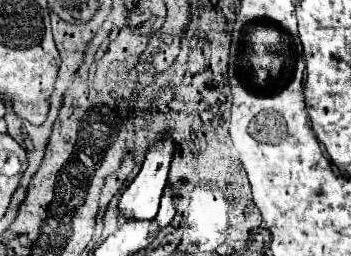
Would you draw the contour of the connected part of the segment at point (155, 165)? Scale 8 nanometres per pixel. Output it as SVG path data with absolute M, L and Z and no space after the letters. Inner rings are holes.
M160 135L158 141L148 149L140 173L122 195L120 211L124 219L152 219L158 213L174 153L176 143L170 135Z

